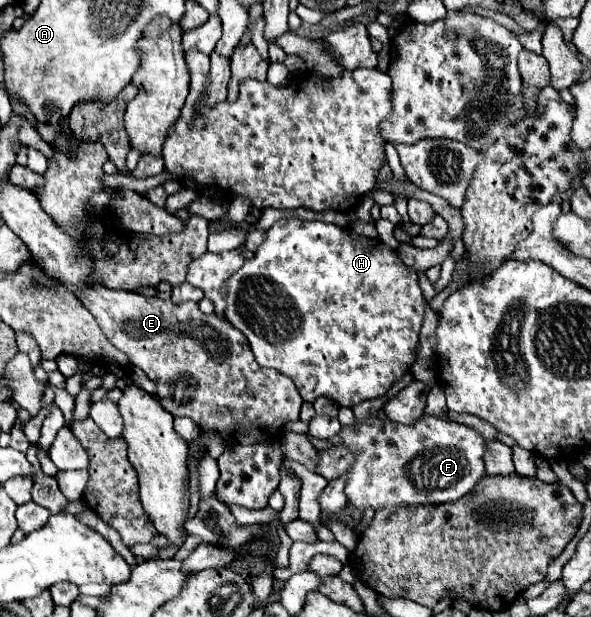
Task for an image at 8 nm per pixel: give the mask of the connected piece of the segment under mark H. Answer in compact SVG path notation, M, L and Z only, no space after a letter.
M280 219L266 231L266 241L254 253L254 259L246 259L244 269L236 271L232 279L226 283L226 319L246 335L258 365L280 371L290 377L298 387L304 401L314 403L318 397L328 397L336 401L340 407L354 407L360 401L382 397L394 383L398 383L408 367L414 363L414 353L420 337L420 329L426 315L426 301L422 289L418 285L416 273L408 271L404 263L400 263L394 249L384 245L380 239L368 239L356 233L350 233L338 225L322 223L322 221L302 221L302 219Z

